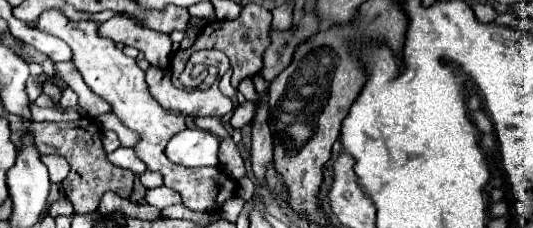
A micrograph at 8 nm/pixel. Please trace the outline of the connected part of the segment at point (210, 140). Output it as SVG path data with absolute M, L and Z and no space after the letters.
M187 128L171 136L165 150L171 162L187 168L219 166L217 152L219 152L219 138L199 128Z

